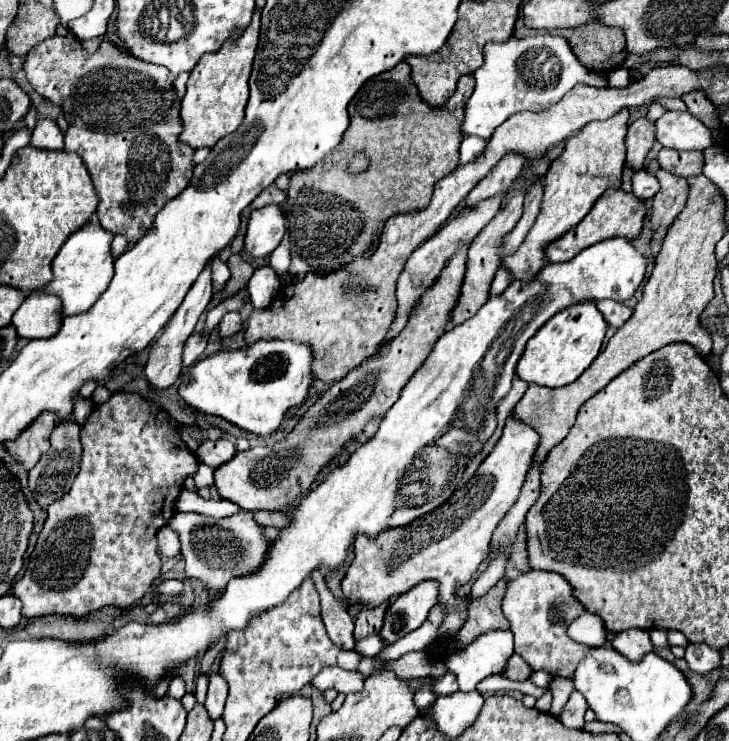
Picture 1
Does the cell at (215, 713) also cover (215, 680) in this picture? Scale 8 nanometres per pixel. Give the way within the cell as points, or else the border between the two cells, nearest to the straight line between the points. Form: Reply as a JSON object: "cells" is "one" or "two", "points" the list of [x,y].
{"cells":"one","points":[[212,705]]}

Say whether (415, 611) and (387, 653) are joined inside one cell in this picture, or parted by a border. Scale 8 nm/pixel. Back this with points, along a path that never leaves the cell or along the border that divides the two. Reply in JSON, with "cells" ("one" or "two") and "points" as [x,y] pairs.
{"cells":"two","points":[[387,646],[399,641],[399,638],[405,637],[414,629],[422,626],[434,605],[437,605],[439,602]]}

